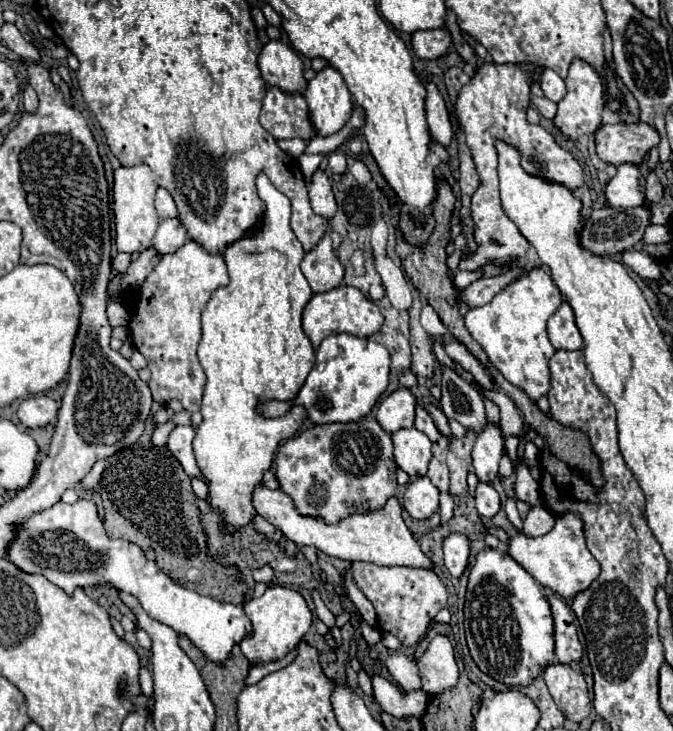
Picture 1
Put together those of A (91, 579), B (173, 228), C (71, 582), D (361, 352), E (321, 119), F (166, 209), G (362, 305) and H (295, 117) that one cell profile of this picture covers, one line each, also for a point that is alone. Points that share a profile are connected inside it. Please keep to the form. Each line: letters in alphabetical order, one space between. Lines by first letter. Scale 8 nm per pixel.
A C
B
D
E
F
G
H

